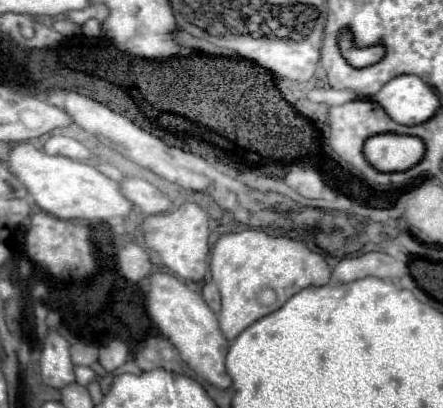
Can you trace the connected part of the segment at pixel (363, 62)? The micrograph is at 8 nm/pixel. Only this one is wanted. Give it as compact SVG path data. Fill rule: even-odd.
M344 30L340 34L338 46L340 46L340 52L346 58L346 62L354 68L364 68L364 66L376 64L385 54L385 48L381 44L368 46L368 48L358 48L354 44L354 38L352 38L350 30Z

